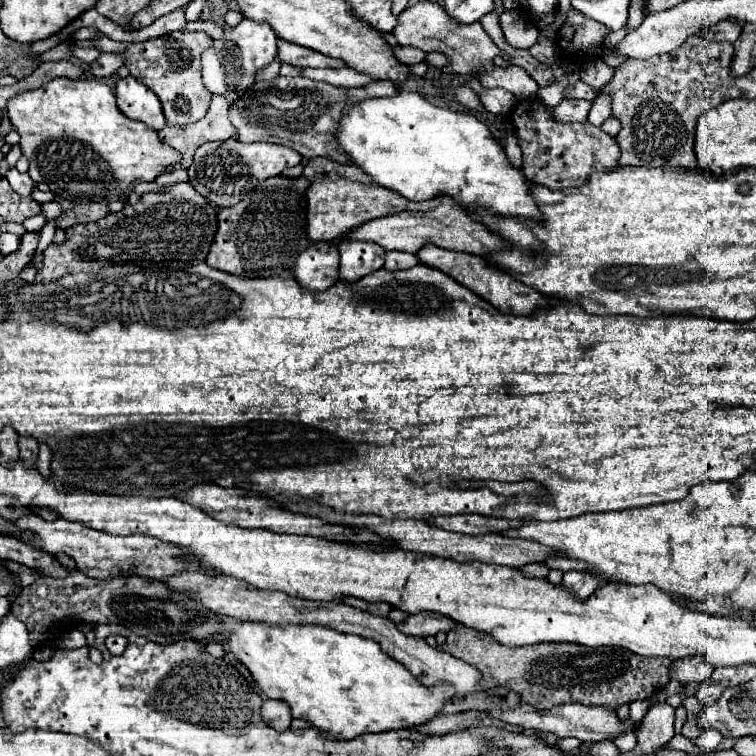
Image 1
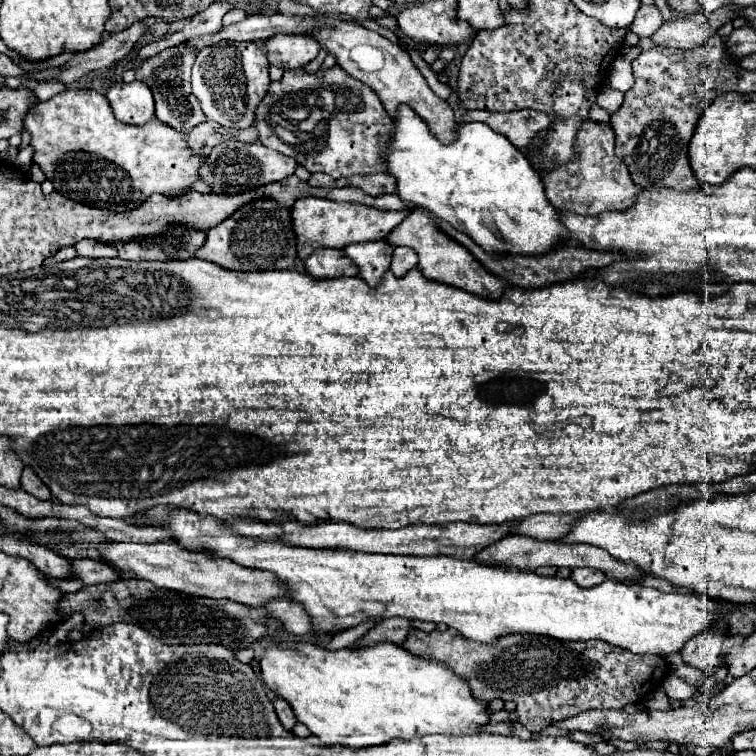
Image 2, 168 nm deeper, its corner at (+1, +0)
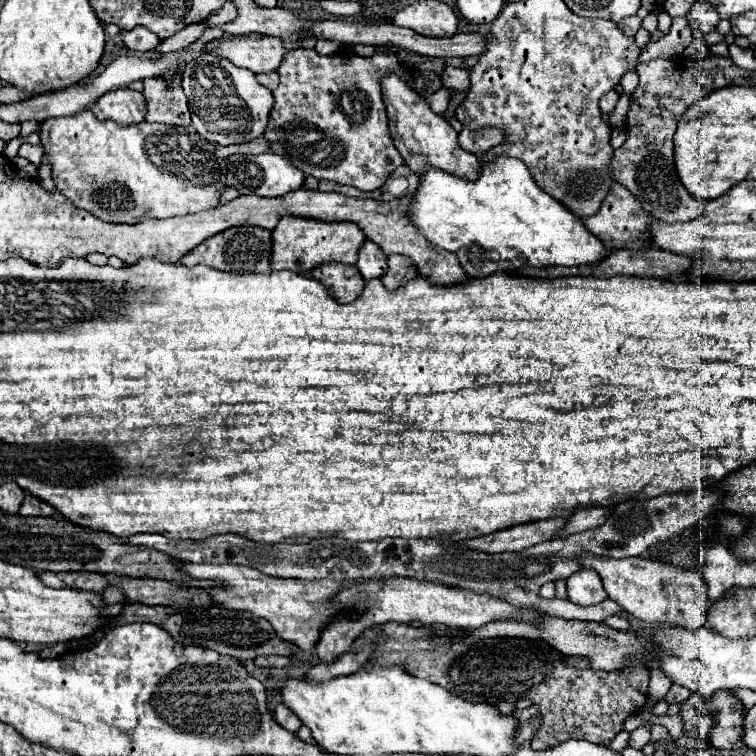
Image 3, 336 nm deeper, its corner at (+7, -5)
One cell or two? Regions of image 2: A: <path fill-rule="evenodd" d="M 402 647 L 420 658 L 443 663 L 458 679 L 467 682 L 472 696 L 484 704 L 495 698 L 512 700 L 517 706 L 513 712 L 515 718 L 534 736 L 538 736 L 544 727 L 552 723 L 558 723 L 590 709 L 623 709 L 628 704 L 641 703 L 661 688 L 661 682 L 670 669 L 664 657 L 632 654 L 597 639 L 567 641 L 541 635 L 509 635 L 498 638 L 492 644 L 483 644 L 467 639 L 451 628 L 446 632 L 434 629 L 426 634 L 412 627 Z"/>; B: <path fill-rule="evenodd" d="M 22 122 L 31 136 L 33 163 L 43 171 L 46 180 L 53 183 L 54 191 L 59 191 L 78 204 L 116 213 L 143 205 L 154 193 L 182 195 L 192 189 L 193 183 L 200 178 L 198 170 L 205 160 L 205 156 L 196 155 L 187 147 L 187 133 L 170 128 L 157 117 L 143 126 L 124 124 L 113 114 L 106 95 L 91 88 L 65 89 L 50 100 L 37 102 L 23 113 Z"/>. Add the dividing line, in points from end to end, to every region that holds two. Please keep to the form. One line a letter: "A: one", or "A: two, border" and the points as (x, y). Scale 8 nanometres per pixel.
A: one
B: one

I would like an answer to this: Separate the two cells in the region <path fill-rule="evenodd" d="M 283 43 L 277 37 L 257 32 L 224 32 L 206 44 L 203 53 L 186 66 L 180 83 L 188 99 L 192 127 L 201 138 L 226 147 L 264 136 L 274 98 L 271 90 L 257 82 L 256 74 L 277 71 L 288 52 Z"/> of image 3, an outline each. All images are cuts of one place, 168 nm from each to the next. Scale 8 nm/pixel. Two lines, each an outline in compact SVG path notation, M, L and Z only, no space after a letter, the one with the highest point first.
M224 32L206 44L204 52L226 58L236 67L244 67L252 73L272 73L281 66L285 52L288 52L277 37L257 32L232 34Z
M203 51L186 66L180 83L188 99L192 127L201 138L215 146L226 147L264 136L274 98L271 90L257 82L256 73Z

